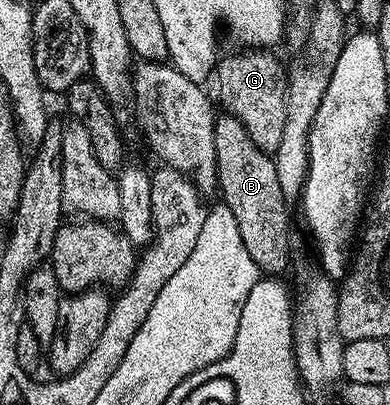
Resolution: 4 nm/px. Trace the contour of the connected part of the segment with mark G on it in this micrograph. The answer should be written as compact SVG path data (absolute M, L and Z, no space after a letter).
M239 50L232 56L227 56L218 61L213 69L213 80L219 83L219 100L224 104L226 111L235 116L245 126L249 138L260 150L268 154L281 146L281 140L285 138L285 122L287 121L287 77L288 69L283 69L283 64L274 56L271 50Z

